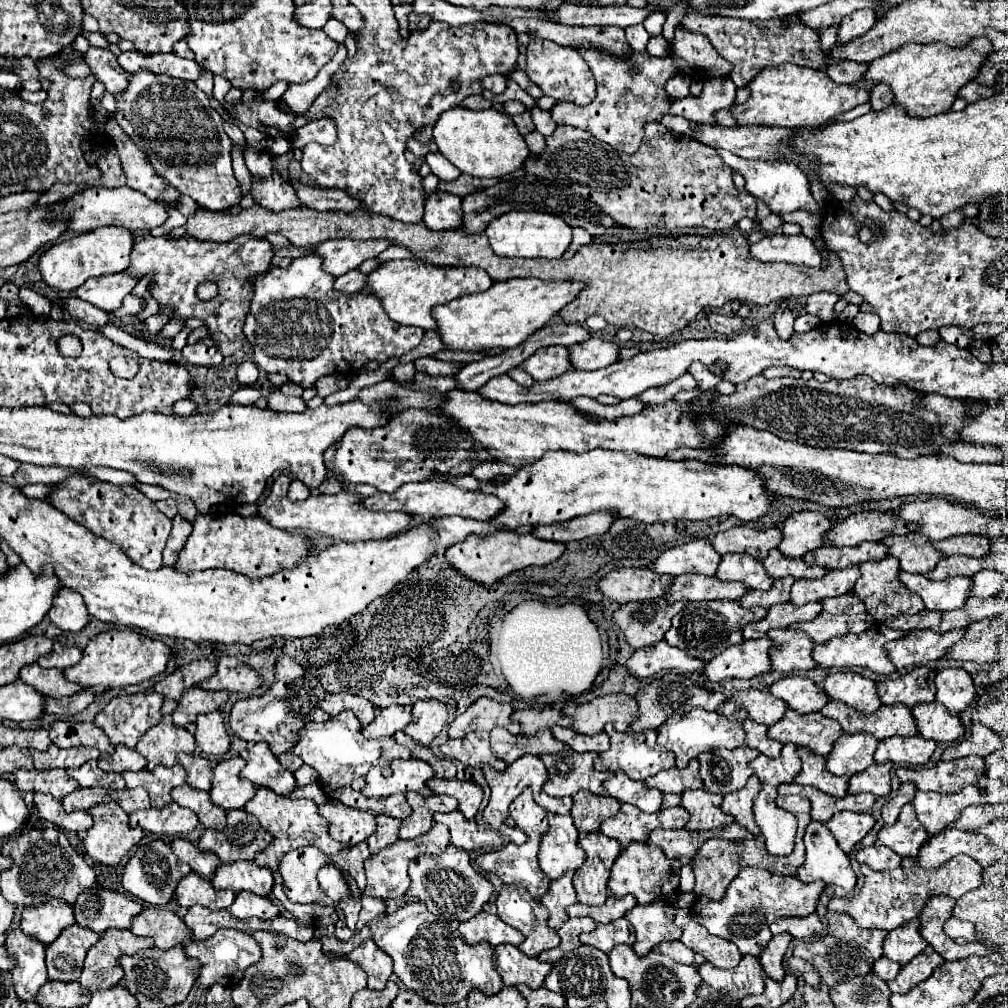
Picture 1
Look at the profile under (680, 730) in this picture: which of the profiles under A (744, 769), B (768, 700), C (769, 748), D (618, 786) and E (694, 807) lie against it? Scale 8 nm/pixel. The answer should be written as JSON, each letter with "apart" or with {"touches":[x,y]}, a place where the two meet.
{"A":{"touches":[719,747]},"B":{"touches":[735,711]},"C":{"touches":[744,730]},"D":"apart","E":"apart"}

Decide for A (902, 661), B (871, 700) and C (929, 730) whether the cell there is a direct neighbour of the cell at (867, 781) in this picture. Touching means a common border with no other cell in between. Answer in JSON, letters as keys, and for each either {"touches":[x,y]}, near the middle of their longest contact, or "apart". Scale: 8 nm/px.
{"A":"apart","B":"apart","C":"apart"}

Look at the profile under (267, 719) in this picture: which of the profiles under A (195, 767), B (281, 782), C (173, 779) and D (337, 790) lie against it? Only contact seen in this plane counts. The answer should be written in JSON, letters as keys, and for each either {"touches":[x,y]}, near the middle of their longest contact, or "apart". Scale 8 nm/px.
{"A":"apart","B":{"touches":[268,746]},"C":"apart","D":{"touches":[304,725]}}

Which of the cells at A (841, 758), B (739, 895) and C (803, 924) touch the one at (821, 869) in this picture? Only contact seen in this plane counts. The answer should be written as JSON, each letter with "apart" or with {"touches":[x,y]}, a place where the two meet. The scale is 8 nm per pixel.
{"A":"apart","B":{"touches":[811,881]},"C":"apart"}

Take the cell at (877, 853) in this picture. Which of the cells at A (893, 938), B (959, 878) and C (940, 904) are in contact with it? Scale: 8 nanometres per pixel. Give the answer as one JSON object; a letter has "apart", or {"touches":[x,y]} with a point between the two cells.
{"A":"apart","B":{"touches":[880,870]},"C":"apart"}

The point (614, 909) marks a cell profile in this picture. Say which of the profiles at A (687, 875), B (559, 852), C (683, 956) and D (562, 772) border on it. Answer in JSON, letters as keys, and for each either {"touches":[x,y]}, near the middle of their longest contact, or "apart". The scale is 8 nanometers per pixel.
{"A":"apart","B":"apart","C":"apart","D":"apart"}

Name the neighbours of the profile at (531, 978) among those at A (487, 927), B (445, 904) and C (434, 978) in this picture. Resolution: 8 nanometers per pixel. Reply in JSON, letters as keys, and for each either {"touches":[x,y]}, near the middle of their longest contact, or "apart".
{"A":{"touches":[507,943]},"B":"apart","C":{"touches":[496,968]}}

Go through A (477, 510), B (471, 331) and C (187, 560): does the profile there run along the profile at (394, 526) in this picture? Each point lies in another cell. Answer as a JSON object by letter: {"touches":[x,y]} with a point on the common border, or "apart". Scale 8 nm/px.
{"A":{"touches":[384,510]},"B":"apart","C":{"touches":[280,528]}}

